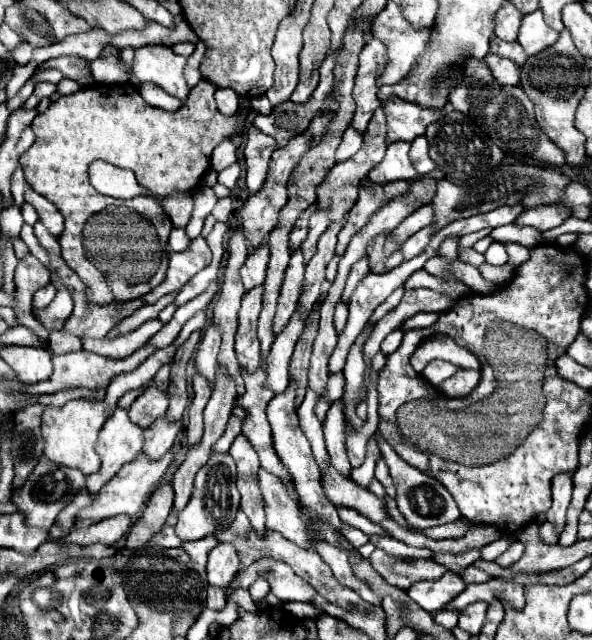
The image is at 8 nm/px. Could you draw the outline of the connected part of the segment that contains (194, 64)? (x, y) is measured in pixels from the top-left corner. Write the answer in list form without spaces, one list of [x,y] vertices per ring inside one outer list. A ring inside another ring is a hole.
[[[198,40],[198,42],[196,42],[196,50],[194,50],[194,54],[188,58],[188,62],[186,62],[186,66],[184,66],[184,78],[186,78],[186,82],[188,82],[190,88],[196,86],[196,84],[202,80],[198,66],[200,66],[200,62],[202,62],[204,52],[206,52],[206,46]]]

